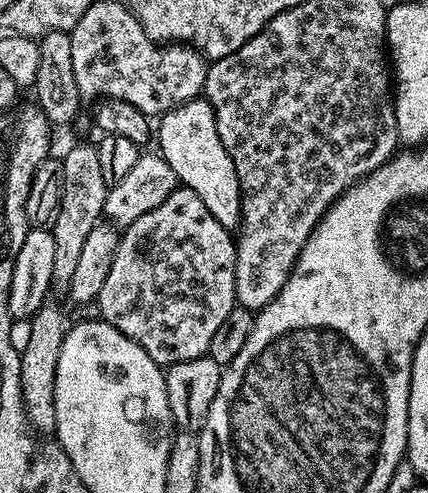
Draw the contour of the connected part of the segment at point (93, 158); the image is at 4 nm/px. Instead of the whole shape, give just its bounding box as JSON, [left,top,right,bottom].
[52,144,107,294]

